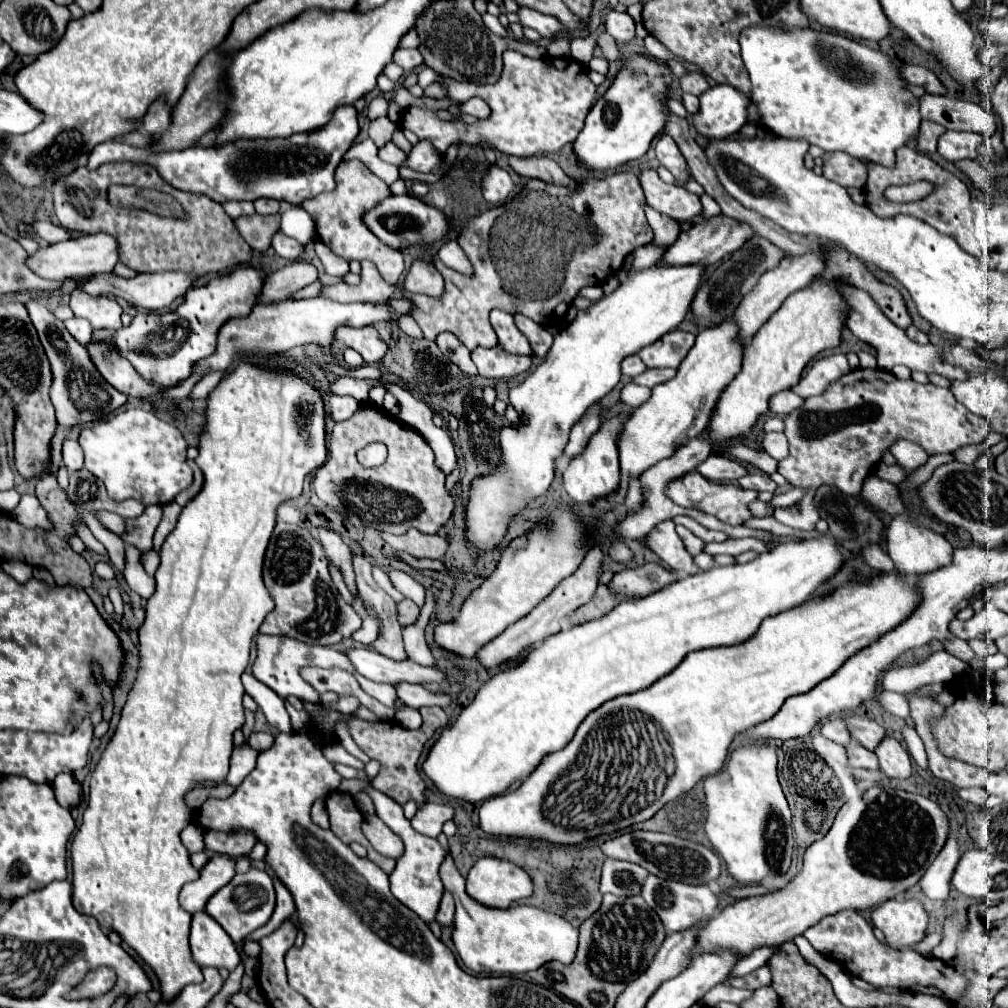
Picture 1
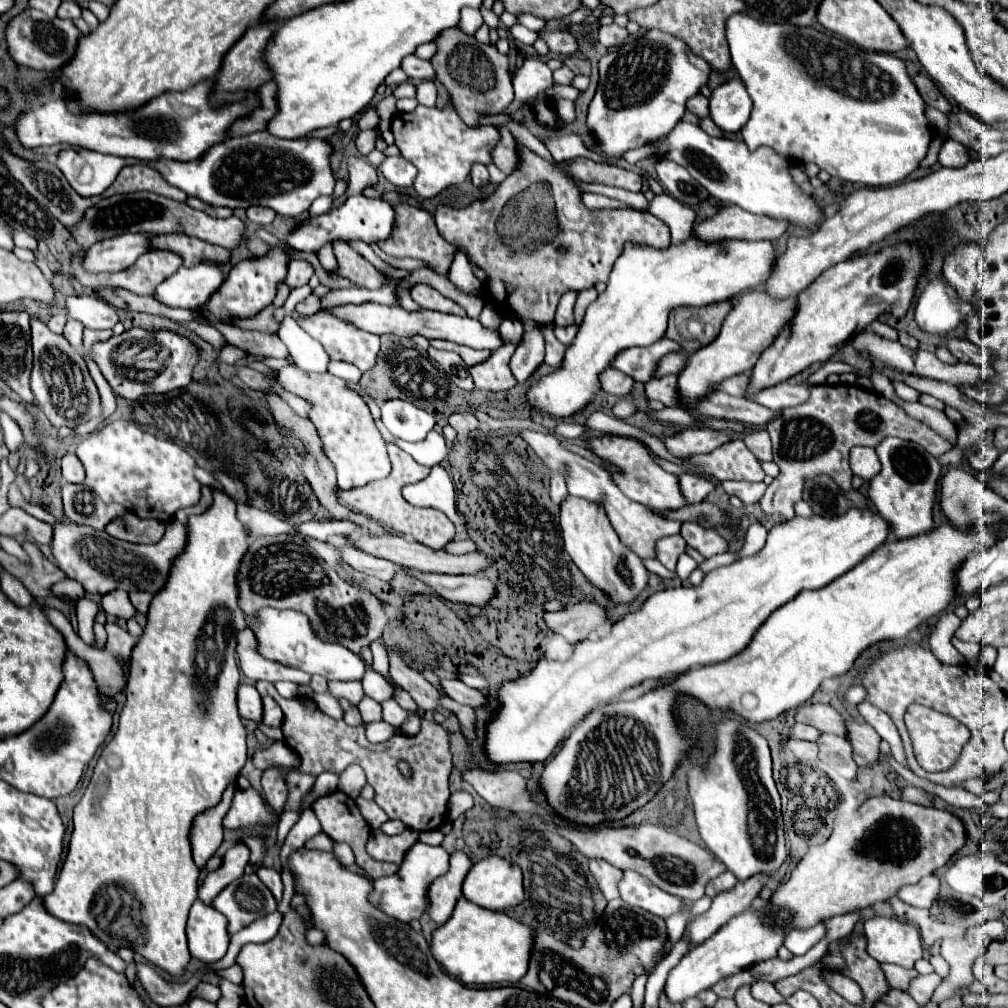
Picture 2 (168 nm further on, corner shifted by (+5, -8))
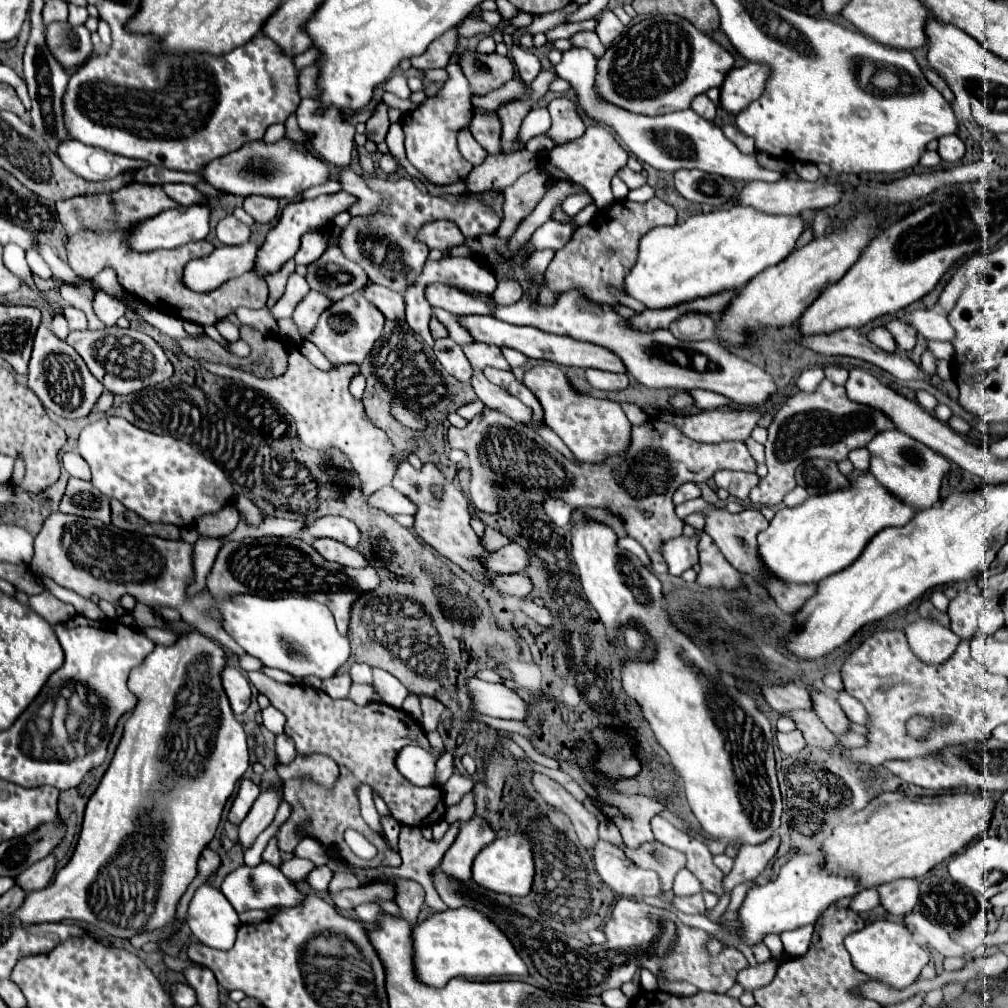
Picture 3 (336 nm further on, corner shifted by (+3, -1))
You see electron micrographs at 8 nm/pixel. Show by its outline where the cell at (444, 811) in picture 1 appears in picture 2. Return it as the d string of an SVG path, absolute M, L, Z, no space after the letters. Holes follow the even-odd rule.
M372 829L366 843L366 851L376 861L400 863L408 847L412 847L418 837L420 833L412 829L404 829L400 835L386 835L382 829Z

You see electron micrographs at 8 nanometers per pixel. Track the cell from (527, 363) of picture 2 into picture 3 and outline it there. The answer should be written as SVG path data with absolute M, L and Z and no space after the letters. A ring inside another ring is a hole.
M502 348L502 354L506 358L506 362L512 366L512 368L518 368L518 366L524 366L528 362L528 358L518 352L518 350L512 350L512 348Z

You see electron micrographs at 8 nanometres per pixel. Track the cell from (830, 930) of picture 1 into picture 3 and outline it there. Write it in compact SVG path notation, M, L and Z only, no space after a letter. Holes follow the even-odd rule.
M808 924L804 928L796 928L796 930L790 930L790 932L782 932L780 934L780 940L782 940L784 952L790 954L790 956L800 956L800 954L808 952L810 938L812 938L812 930L814 930L814 926Z

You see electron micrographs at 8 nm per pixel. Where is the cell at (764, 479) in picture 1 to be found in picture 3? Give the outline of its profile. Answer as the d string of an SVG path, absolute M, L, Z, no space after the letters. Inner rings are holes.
M720 470L714 474L714 482L718 488L728 490L732 496L744 500L748 492L758 484L758 476L750 472L736 472L736 470Z

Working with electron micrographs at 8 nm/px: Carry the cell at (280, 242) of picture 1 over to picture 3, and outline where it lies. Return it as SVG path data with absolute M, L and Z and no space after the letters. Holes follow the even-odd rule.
M226 216L218 222L216 236L222 244L244 244L246 240L250 240L250 228L234 216Z

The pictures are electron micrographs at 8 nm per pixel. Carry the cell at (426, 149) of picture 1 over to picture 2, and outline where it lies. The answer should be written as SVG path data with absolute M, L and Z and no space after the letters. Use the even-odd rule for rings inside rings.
M386 157L386 161L380 165L380 173L396 187L408 189L412 187L418 171L408 163L404 157Z

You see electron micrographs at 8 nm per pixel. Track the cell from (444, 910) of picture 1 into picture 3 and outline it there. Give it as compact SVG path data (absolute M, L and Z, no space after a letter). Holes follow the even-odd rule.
M472 816L466 824L462 824L462 828L460 828L454 844L446 852L440 868L458 880L470 880L472 862L474 862L476 854L484 846L488 846L494 838L496 838L494 828L490 828L490 824L482 824L482 820L478 820L478 816Z

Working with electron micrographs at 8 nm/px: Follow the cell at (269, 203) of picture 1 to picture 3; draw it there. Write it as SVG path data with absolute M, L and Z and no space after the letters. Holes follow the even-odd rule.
M248 196L244 200L244 210L256 222L272 222L278 214L278 200L268 196Z

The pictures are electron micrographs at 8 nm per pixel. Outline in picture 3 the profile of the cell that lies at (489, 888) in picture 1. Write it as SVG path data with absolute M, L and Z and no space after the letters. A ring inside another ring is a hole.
M524 836L496 838L476 856L472 866L472 880L482 888L490 888L494 892L502 892L508 896L526 896L534 882L534 856L530 842Z

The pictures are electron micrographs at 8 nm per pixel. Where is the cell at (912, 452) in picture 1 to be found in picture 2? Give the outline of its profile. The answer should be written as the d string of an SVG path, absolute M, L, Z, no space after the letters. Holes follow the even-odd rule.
M886 437L876 453L882 463L882 471L870 481L870 501L878 513L888 521L896 539L910 539L934 529L932 507L936 497L936 485L940 479L940 463L924 447L898 437Z

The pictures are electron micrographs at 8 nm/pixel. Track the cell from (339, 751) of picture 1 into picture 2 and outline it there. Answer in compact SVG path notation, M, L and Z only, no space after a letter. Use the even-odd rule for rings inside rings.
M420 841L414 843L406 851L406 855L404 855L404 859L402 859L402 863L400 863L400 867L398 867L398 871L394 875L374 881L374 891L370 893L370 901L374 905L378 905L386 915L390 915L390 917L394 917L398 921L410 923L414 919L420 919L420 915L428 907L428 895L426 895L428 887L440 875L444 875L448 871L448 859L450 859L450 855L442 847L424 845Z

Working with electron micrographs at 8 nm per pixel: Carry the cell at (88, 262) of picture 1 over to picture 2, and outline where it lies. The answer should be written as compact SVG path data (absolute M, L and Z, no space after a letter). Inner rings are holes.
M124 233L112 239L102 239L86 249L82 267L88 273L112 273L130 267L140 255L148 251L146 233Z

